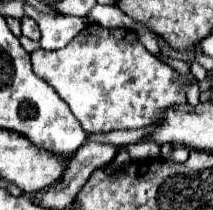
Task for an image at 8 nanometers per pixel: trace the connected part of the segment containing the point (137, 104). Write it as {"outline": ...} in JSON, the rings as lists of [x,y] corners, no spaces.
{"outline":[[[87,24],[65,48],[59,50],[35,50],[31,52],[31,62],[35,74],[39,74],[47,84],[51,84],[59,96],[69,104],[73,116],[81,122],[83,130],[89,134],[111,132],[123,128],[143,128],[149,126],[155,114],[167,110],[167,106],[183,104],[185,94],[181,92],[181,82],[195,80],[193,74],[181,76],[171,66],[163,64],[155,54],[151,54],[139,40],[139,34],[129,28],[103,28],[99,24]]]}

